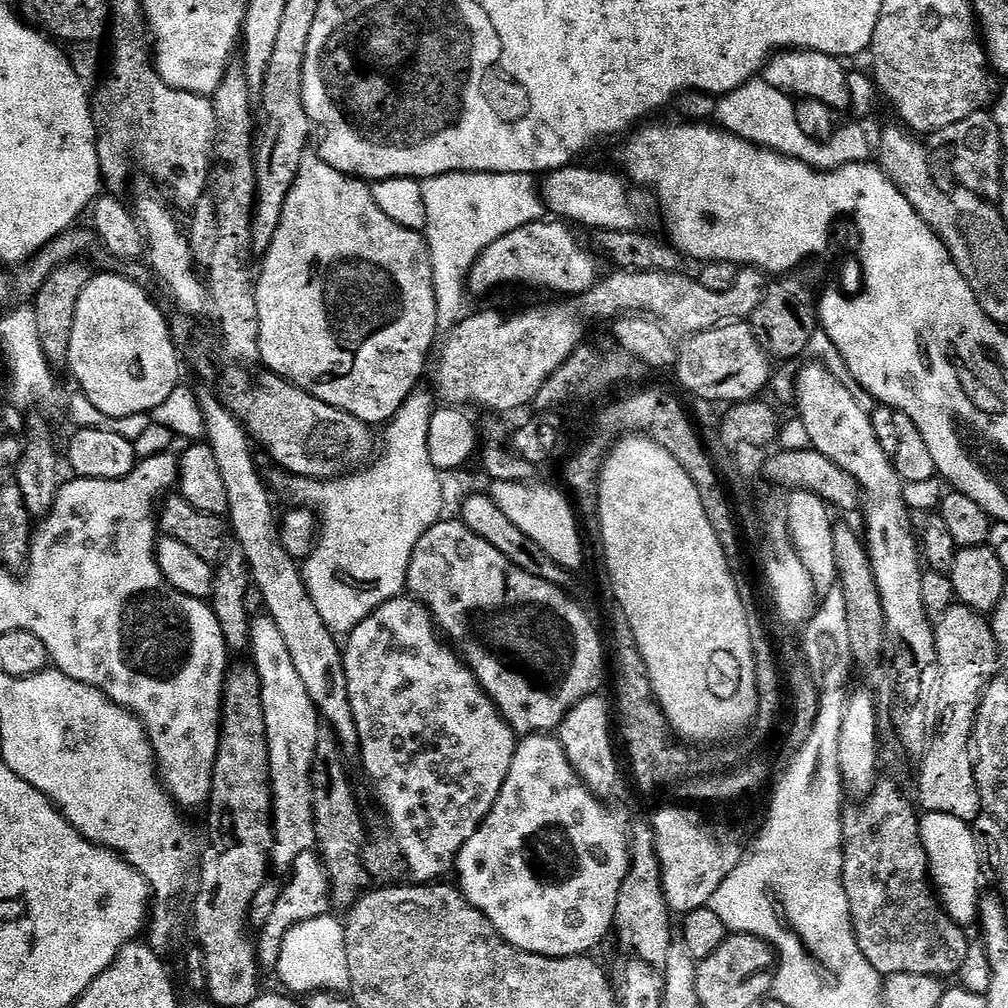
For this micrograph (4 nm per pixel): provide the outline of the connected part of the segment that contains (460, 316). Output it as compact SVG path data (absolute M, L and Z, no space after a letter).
M451 172L430 177L421 183L420 189L422 202L426 202L422 235L428 241L428 260L432 264L436 323L441 329L447 330L461 324L469 311L466 285L468 271L474 266L474 262L498 238L545 219L544 197L538 187L537 177L530 172Z

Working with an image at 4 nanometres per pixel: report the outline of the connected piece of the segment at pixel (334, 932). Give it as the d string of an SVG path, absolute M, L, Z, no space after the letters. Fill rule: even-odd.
M335 915L319 916L310 922L302 922L290 933L290 946L284 947L280 955L278 975L292 994L315 994L328 992L344 994L352 987L348 943L345 925L335 920Z

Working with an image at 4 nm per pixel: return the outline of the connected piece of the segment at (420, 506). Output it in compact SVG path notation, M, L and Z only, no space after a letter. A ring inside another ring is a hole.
M413 394L405 400L404 405L396 411L395 416L388 421L384 432L384 449L379 449L378 455L363 470L353 471L351 474L345 474L336 477L334 480L307 480L301 476L281 475L280 488L293 501L293 505L301 508L309 508L318 517L318 535L315 541L315 547L309 553L307 559L302 564L302 575L304 584L308 588L310 598L314 602L314 606L318 610L318 614L322 618L322 622L329 626L337 626L336 624L348 624L347 626L355 626L363 622L372 612L377 612L387 600L397 599L405 591L406 581L408 579L408 562L412 557L414 546L422 538L422 534L426 534L426 530L430 530L430 526L441 519L444 508L444 488L440 485L441 473L430 462L430 454L428 453L428 426L430 418L434 411L434 405L424 398L419 400L419 395Z

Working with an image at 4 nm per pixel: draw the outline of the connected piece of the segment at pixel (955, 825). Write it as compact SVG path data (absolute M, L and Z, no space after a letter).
M924 812L920 816L920 833L922 844L928 855L928 875L938 893L938 899L948 916L955 924L961 926L975 925L980 915L980 864L982 868L982 849L976 844L972 833L972 824L962 818L954 818L954 814L938 814Z

